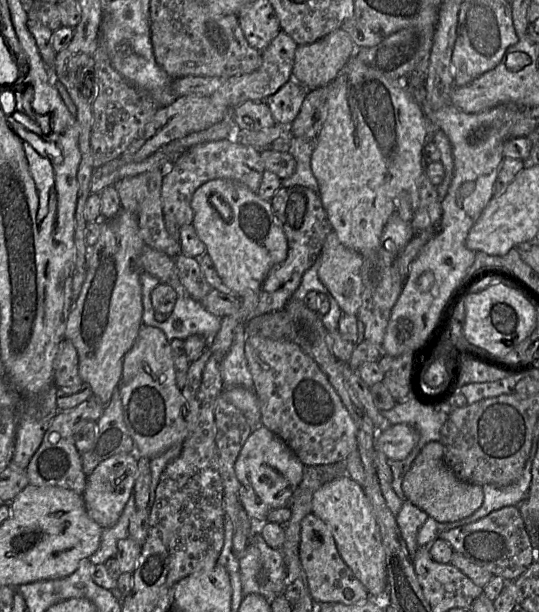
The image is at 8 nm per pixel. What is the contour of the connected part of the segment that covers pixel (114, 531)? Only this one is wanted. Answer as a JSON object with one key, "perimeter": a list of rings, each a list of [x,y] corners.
{"perimeter":[[[133,489],[117,523],[111,528],[103,529],[100,546],[90,558],[94,565],[105,564],[108,559],[115,557],[118,551],[119,541],[129,537],[130,520],[136,510],[137,507]]]}

